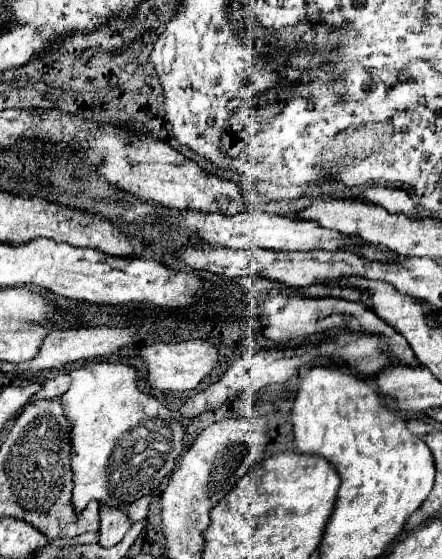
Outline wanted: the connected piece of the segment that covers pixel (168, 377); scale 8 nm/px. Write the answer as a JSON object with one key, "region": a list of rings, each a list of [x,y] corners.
{"region":[[[183,341],[183,343],[153,343],[141,349],[139,357],[145,361],[147,377],[145,381],[159,391],[191,391],[195,389],[217,365],[219,353],[207,341]]]}

